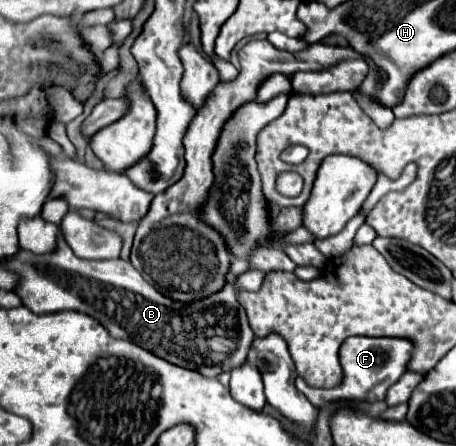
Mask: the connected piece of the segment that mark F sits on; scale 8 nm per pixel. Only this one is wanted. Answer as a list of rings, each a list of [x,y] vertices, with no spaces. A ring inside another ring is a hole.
[[[351,336],[341,344],[341,366],[343,366],[343,382],[331,390],[319,390],[305,384],[303,378],[295,380],[295,386],[311,400],[313,406],[329,406],[335,402],[377,402],[385,398],[385,390],[399,380],[409,362],[413,344],[403,338],[367,338],[367,336]]]

